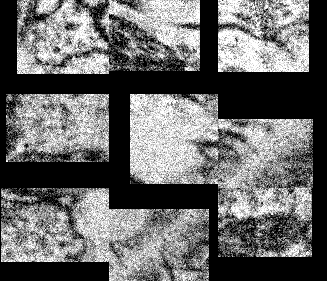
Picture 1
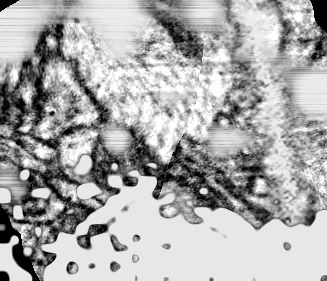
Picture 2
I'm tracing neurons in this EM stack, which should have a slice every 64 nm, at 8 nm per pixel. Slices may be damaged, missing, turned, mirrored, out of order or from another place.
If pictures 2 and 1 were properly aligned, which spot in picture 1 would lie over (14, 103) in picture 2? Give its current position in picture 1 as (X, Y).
(29, 3)

